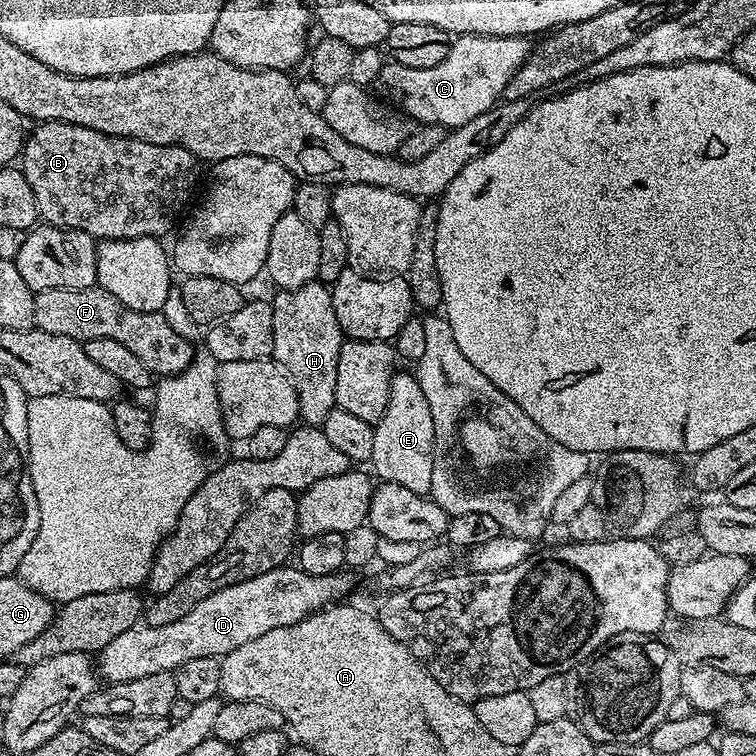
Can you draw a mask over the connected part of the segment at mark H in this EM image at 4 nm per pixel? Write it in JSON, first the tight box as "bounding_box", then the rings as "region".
{"bounding_box":[271,280,344,426],"region":[[[318,280],[294,289],[281,289],[271,299],[274,314],[272,358],[287,373],[298,394],[300,420],[320,426],[336,405],[338,356],[344,335],[334,313],[331,289]]]}

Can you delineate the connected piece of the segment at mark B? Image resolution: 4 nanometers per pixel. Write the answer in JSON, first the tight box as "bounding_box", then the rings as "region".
{"bounding_box":[18,120,198,242],"region":[[[45,120],[33,128],[36,129],[27,133],[18,157],[18,167],[24,173],[26,182],[30,182],[30,190],[34,190],[34,202],[38,206],[40,220],[45,224],[85,232],[97,242],[147,236],[163,238],[175,226],[180,211],[187,206],[196,188],[198,161],[185,148],[111,136],[86,126],[57,120]]]}

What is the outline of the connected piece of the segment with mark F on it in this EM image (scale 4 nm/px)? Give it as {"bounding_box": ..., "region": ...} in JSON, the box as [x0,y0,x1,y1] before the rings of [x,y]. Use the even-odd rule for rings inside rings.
{"bounding_box":[34,286,194,378],"region":[[[99,286],[86,290],[59,288],[37,292],[34,298],[34,322],[41,332],[62,334],[81,342],[90,338],[114,338],[114,342],[122,342],[122,346],[127,346],[141,362],[146,362],[156,378],[173,376],[194,363],[193,345],[170,328],[161,311],[130,310],[130,306],[122,306],[114,294]]]}

